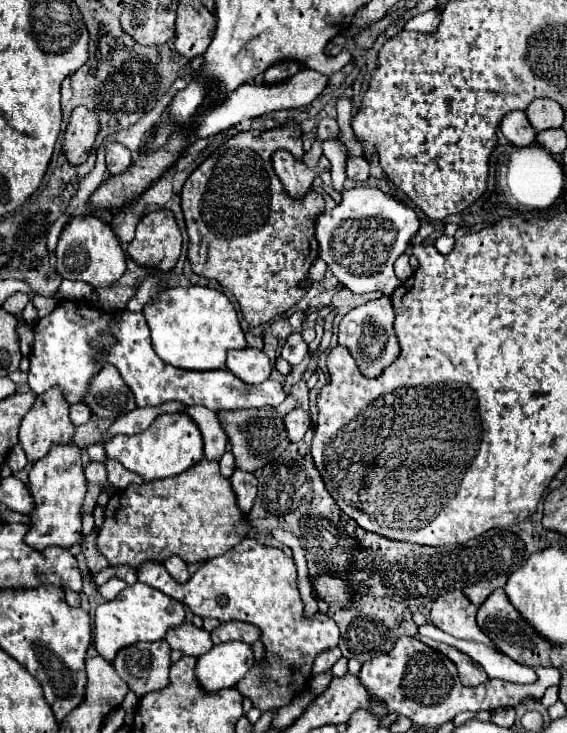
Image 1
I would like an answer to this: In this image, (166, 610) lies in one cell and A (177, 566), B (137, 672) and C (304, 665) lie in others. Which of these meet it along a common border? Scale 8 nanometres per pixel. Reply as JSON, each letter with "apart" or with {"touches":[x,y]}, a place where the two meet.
{"A":"apart","B":{"touches":[132,645]},"C":{"touches":[163,592]}}

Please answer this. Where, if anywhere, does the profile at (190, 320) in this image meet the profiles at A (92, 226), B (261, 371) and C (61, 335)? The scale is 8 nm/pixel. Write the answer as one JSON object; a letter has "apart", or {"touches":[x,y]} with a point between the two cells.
{"A":"apart","B":{"touches":[232,349]},"C":{"touches":[169,362]}}

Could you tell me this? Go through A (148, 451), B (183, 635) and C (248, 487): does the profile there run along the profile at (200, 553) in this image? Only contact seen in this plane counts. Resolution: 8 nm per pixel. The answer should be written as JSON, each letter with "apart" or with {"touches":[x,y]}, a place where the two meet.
{"A":{"touches":[174,475]},"B":"apart","C":{"touches":[236,497]}}

